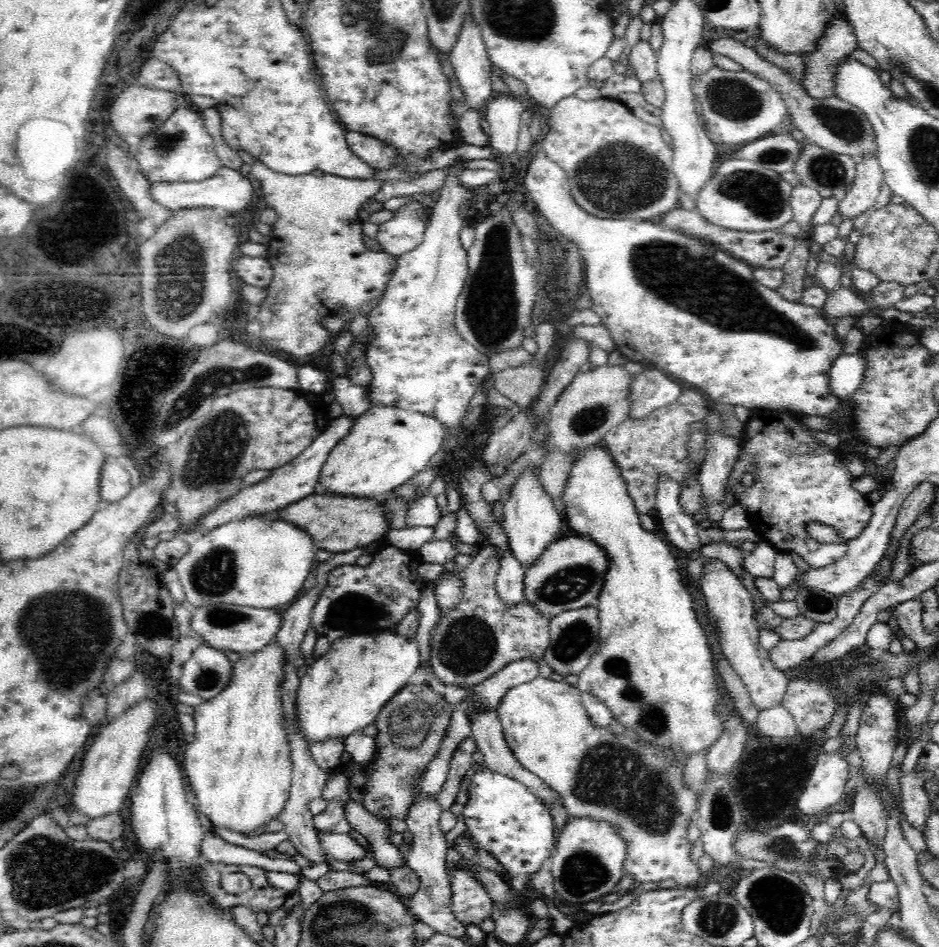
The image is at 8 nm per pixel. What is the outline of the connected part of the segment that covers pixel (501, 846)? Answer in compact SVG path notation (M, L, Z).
M483 769L468 779L468 800L463 809L469 832L479 846L487 850L503 866L507 881L518 893L528 886L529 879L547 868L554 850L554 820L550 807L524 783L502 773Z

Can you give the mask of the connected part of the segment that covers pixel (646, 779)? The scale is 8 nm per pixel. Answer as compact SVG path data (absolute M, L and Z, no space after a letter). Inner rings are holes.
M542 676L507 690L496 711L503 726L504 738L518 758L518 764L536 774L559 794L569 818L588 817L618 825L618 831L628 845L624 860L625 874L634 876L635 886L673 880L678 887L694 888L702 873L690 858L693 844L688 841L686 833L697 810L697 793L696 787L684 785L684 765L662 748L649 744L644 747L646 743L624 733L615 735L610 728L592 726L581 698L580 690L568 683L567 679L556 682Z

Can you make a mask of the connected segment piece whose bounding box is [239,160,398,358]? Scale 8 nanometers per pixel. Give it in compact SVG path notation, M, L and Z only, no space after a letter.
M259 160L253 164L243 163L239 171L248 180L260 181L268 206L274 207L278 213L265 253L274 271L273 279L267 286L267 297L261 304L248 303L246 310L242 312L242 320L261 322L261 334L256 342L261 347L267 350L282 350L284 354L296 358L314 356L334 340L333 332L322 325L322 320L328 316L339 316L348 326L356 316L369 314L374 306L380 304L392 272L398 266L396 255L379 250L372 251L366 247L362 231L363 221L358 217L360 209L372 201L382 184L373 178L344 178L325 173L323 176L313 173L290 176L268 168Z

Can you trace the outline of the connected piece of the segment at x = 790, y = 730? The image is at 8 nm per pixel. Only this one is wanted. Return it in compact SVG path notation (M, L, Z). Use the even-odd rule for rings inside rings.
M784 705L758 711L757 733L774 738L792 738L797 734L797 724Z

